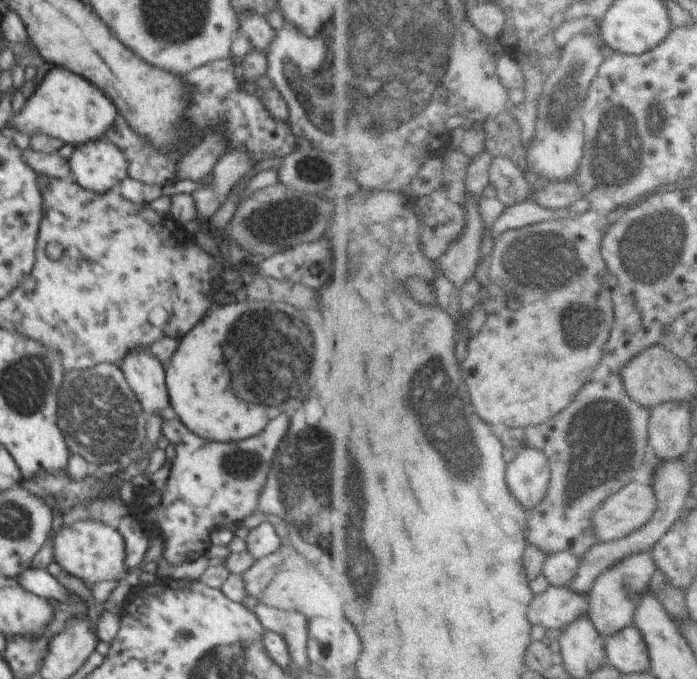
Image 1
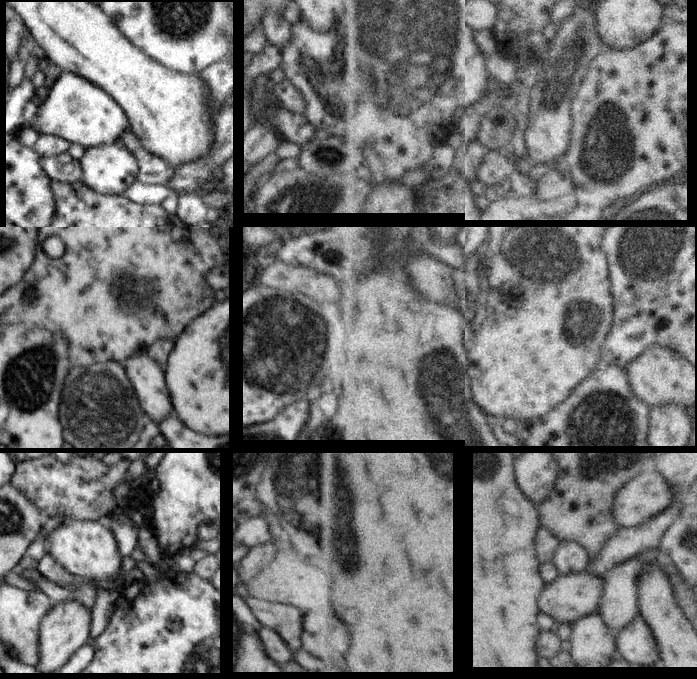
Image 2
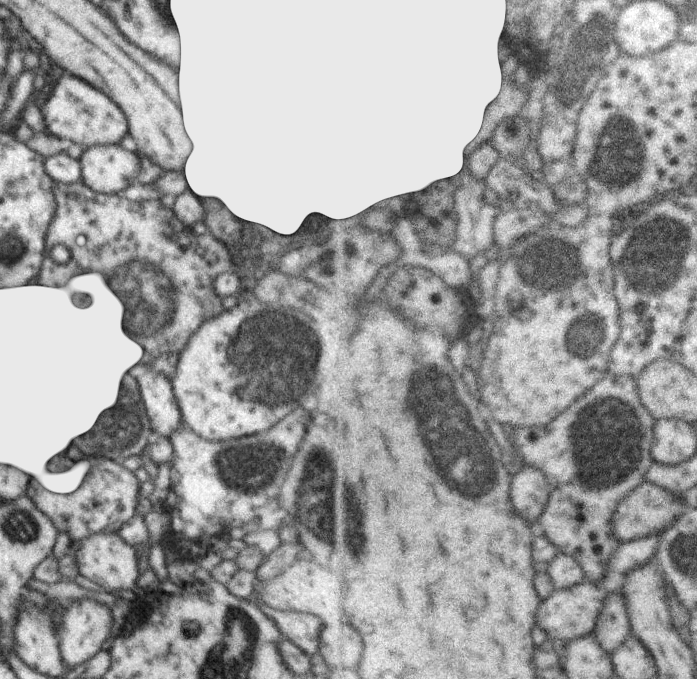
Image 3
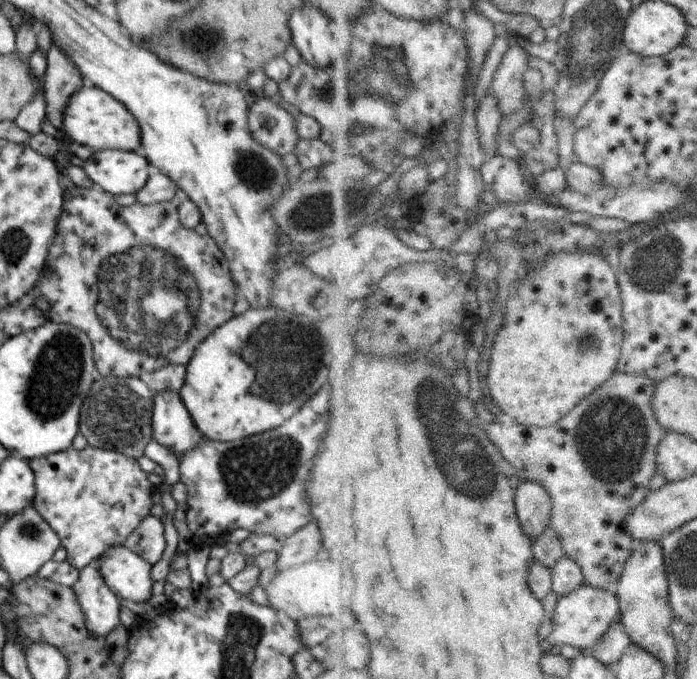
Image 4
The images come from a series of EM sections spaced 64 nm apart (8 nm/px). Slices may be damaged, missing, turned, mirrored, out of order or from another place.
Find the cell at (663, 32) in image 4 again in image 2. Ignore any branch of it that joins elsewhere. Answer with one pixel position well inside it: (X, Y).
(629, 18)

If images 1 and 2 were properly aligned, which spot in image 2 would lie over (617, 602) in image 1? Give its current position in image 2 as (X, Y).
(624, 590)

